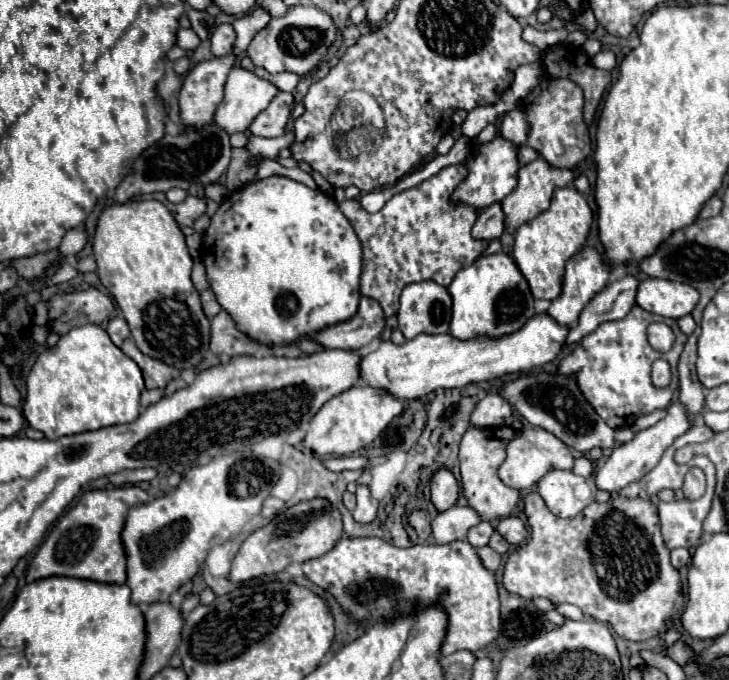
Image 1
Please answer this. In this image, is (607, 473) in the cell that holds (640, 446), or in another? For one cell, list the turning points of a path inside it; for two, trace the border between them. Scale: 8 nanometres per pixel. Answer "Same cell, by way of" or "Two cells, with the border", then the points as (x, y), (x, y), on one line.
Same cell, by way of (624, 461)

